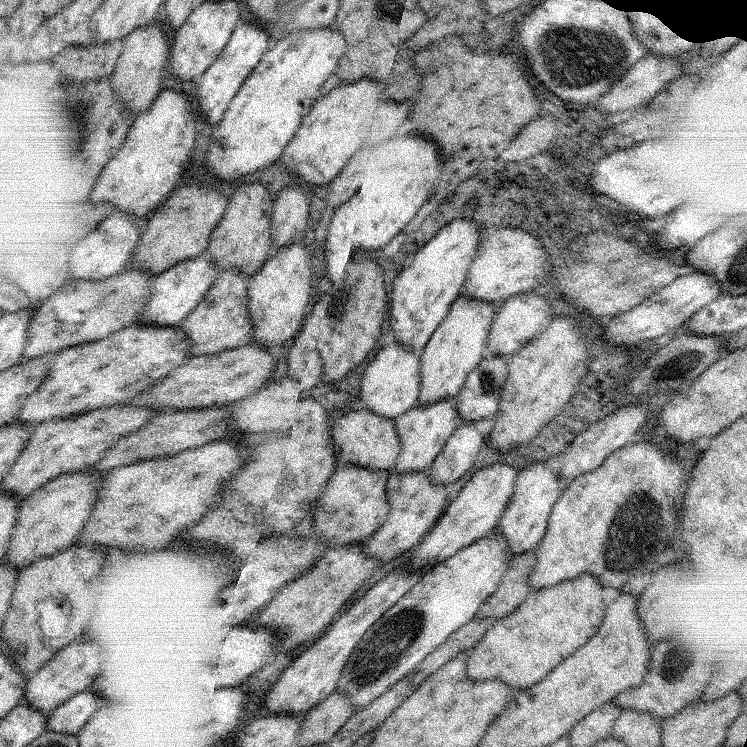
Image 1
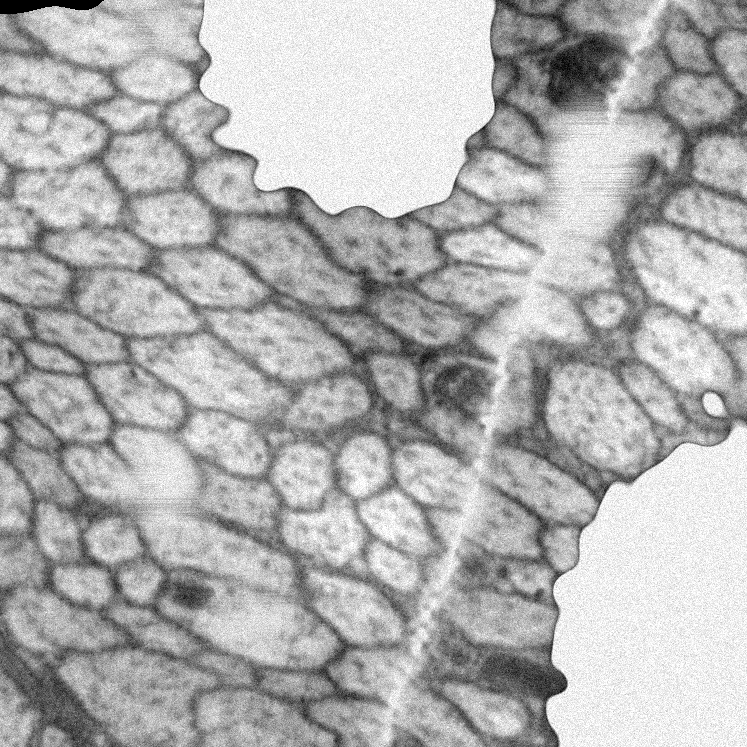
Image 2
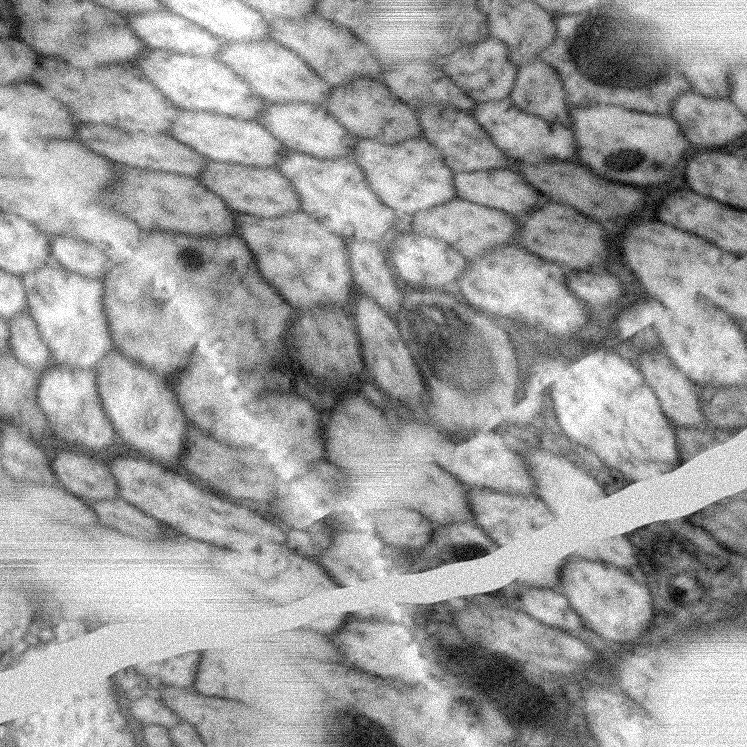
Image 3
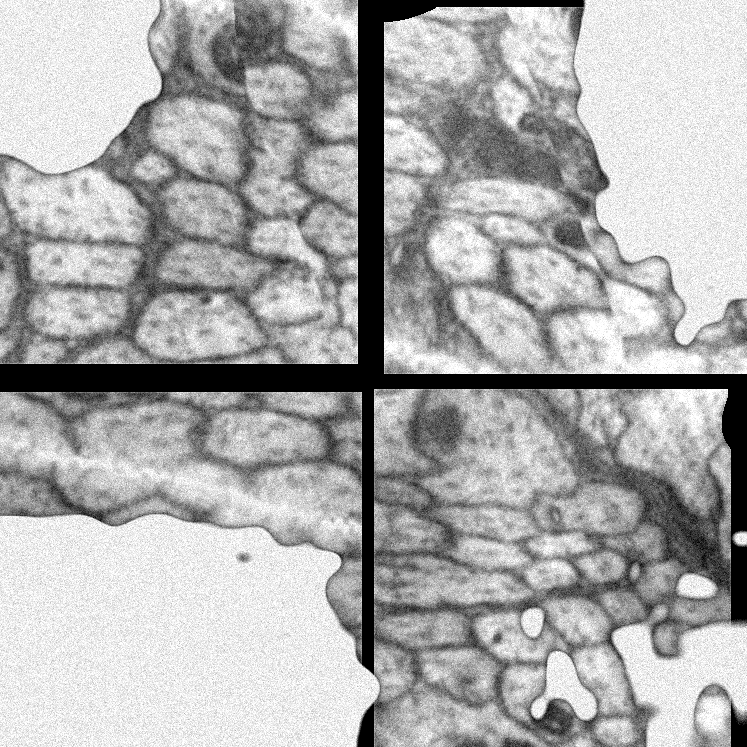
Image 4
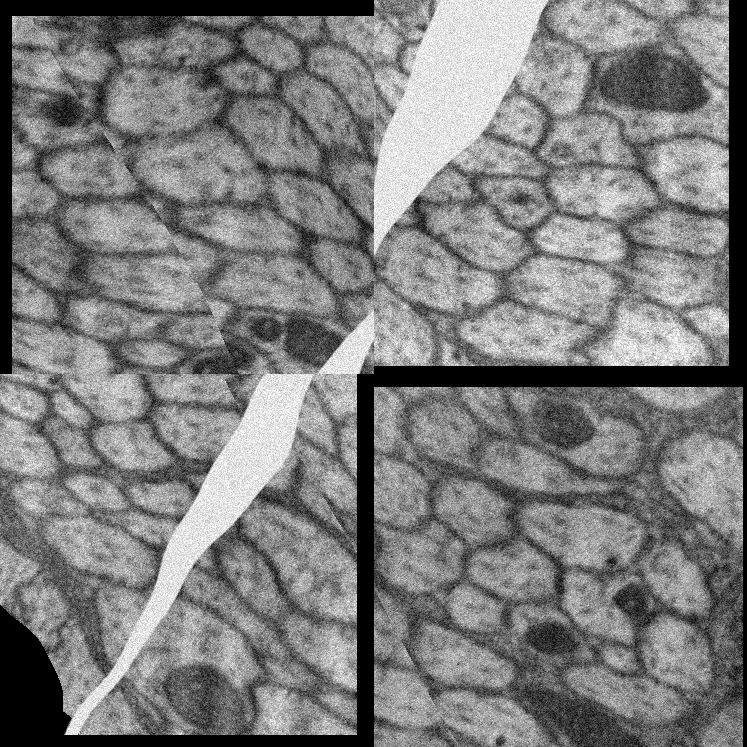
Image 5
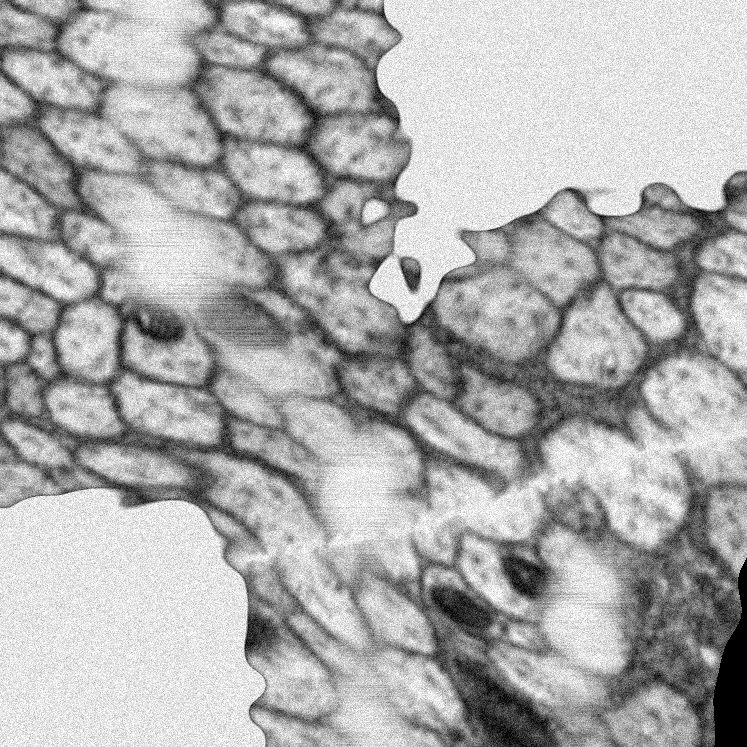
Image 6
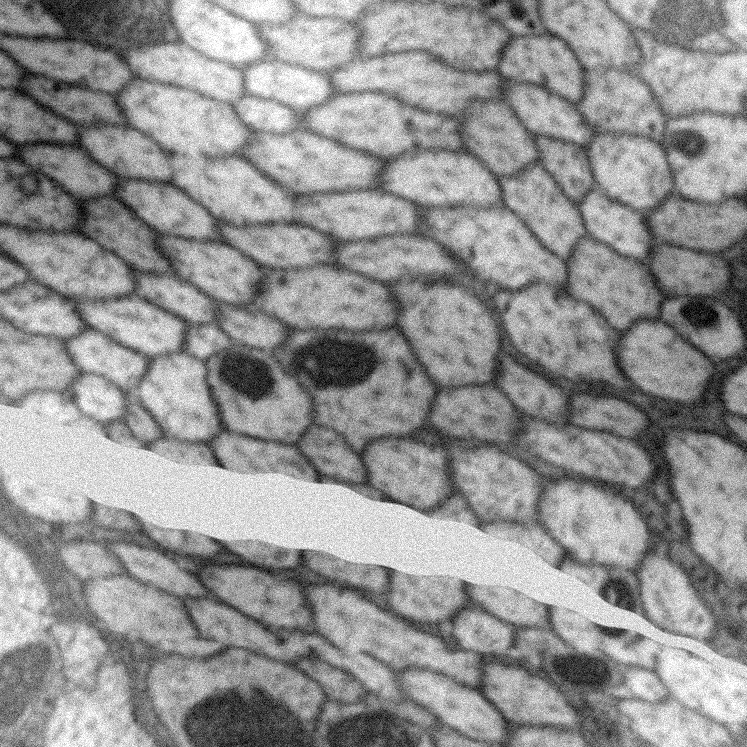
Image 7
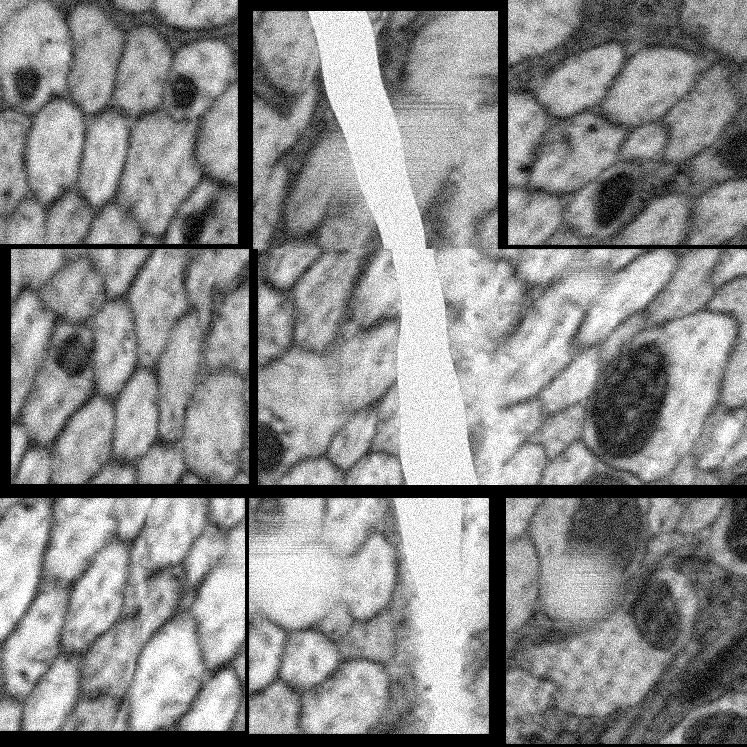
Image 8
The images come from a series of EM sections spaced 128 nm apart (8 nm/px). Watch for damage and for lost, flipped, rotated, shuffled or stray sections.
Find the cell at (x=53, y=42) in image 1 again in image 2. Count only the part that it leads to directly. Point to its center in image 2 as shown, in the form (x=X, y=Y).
(x=708, y=10)

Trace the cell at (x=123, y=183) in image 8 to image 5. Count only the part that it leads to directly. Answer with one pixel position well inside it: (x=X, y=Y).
(x=575, y=289)

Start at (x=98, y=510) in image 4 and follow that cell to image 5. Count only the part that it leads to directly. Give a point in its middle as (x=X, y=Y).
(x=345, y=269)

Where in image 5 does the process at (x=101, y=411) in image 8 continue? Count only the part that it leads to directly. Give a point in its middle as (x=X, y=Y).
(x=277, y=135)

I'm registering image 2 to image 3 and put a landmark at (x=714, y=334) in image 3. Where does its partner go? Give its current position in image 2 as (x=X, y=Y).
(x=718, y=364)

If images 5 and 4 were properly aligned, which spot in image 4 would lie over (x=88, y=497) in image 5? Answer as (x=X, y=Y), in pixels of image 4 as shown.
(x=583, y=557)

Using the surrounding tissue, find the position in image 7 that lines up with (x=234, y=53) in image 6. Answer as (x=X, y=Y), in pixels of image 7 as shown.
(x=236, y=106)

